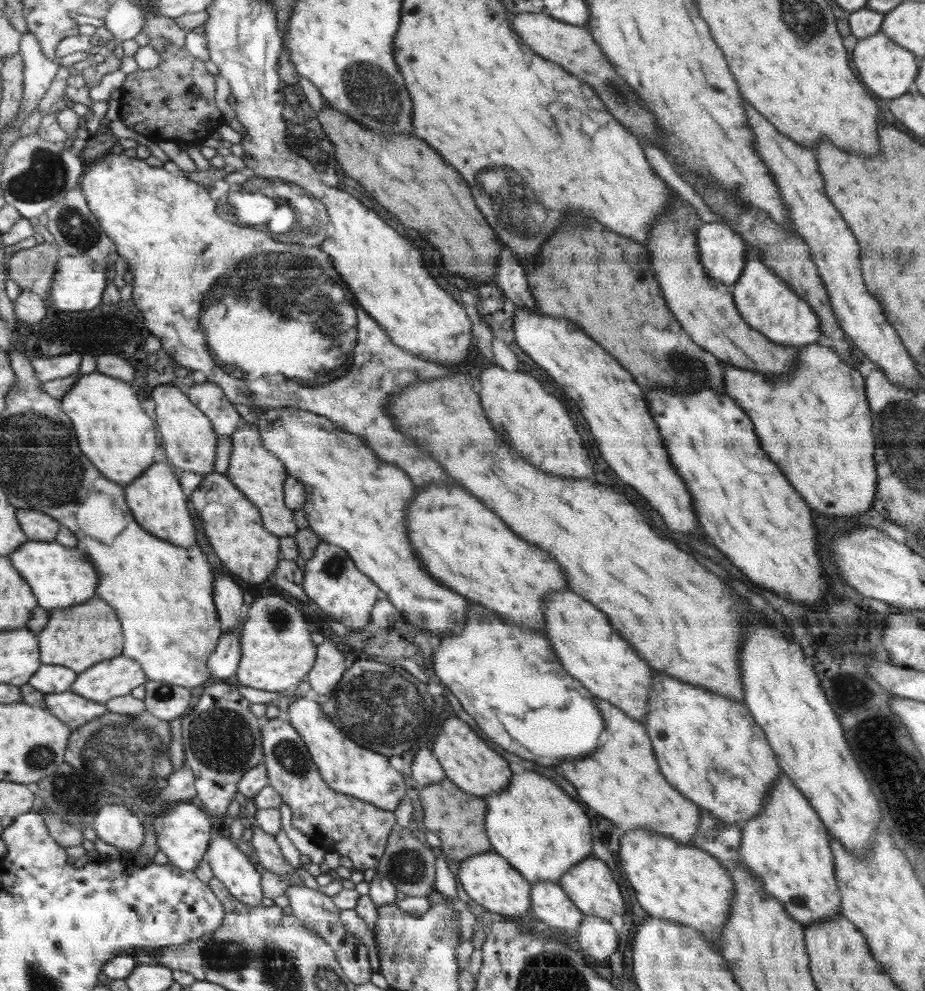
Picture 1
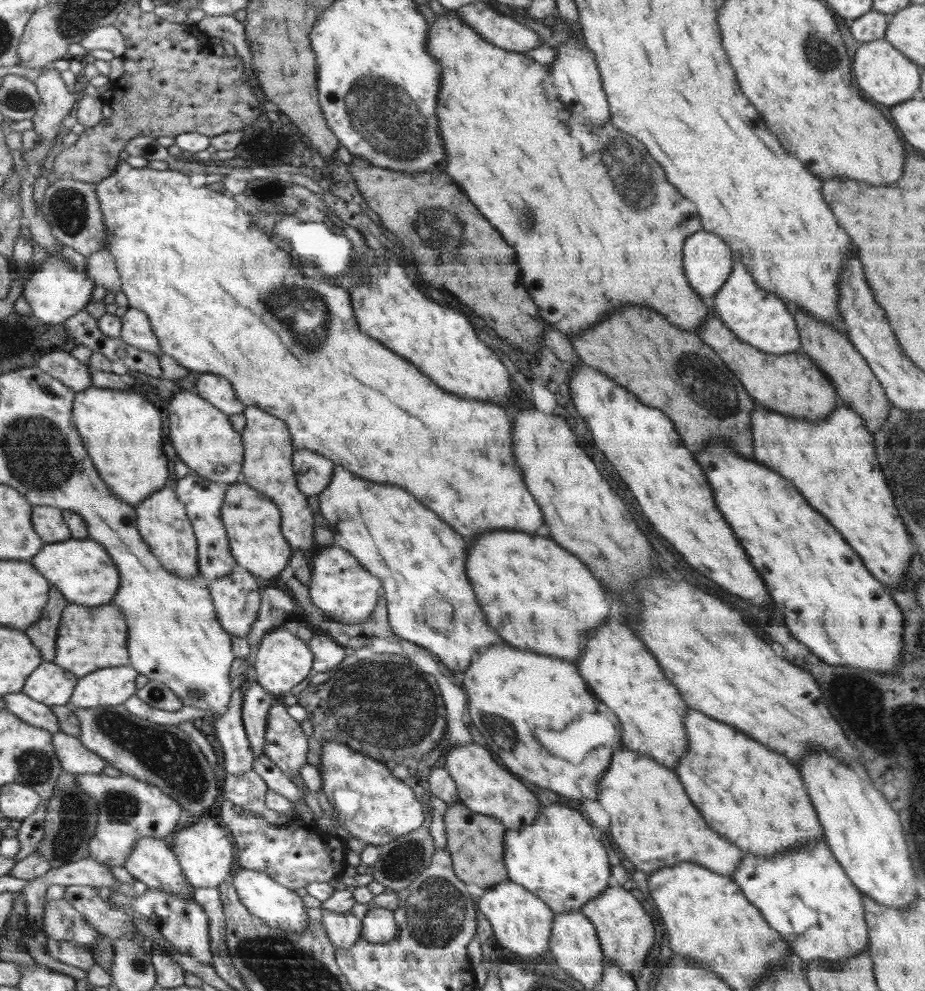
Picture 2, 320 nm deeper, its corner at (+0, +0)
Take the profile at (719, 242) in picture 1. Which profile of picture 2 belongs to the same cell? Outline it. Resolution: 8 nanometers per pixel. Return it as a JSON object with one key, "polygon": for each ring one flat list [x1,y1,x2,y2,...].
{"polygon":[[703,228,687,239,688,246,683,246,683,266,690,286,708,303,731,276,732,251,717,234]]}

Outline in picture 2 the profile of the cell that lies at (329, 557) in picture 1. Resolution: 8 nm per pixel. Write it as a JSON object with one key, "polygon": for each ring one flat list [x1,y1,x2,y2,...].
{"polygon":[[334,544,323,548,314,558,309,584,309,597,314,606,323,610,332,621,346,624,366,622,375,610,380,590,380,579,360,566,355,555]]}

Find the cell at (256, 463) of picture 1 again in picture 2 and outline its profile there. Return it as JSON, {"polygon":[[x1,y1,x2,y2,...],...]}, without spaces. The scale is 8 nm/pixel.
{"polygon":[[247,406,243,410,246,425,241,432,246,450,242,475,238,482,255,487,279,506,282,514,281,530,288,542,299,550,312,548,312,532,314,532,314,514,306,502,306,495,300,492,296,475,293,471,292,457,295,451,290,428,282,419,260,410,257,406]]}

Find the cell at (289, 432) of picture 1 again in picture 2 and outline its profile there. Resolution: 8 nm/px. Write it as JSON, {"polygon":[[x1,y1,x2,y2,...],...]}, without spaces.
{"polygon":[[336,464,331,484,319,494,319,500,320,514,332,529,335,544,355,555,360,566,383,582,383,599,388,603,387,619,392,632,429,650,453,673,466,672,480,648,502,644,502,638,486,624,486,616,476,602,468,576,464,574,464,538,444,524,432,510,414,500,412,494,396,486,362,480]]}

